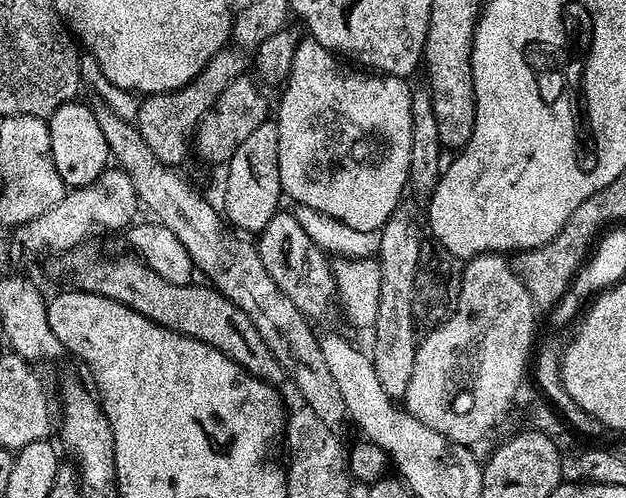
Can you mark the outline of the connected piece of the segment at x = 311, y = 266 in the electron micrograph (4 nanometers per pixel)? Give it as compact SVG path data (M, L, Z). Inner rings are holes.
M276 213L270 224L266 224L266 228L258 235L262 264L270 280L274 280L280 291L290 296L290 300L294 300L294 308L301 310L305 318L324 318L331 312L332 302L334 306L338 298L333 263L328 263L329 255L321 250L314 240L310 240L294 214L284 213Z

